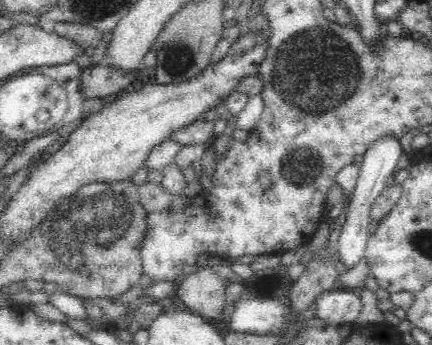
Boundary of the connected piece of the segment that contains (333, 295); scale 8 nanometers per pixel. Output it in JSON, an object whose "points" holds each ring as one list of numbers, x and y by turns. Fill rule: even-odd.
{"points":[[334,289,313,301,313,317,332,326,353,323,361,311,361,295,357,290]]}

